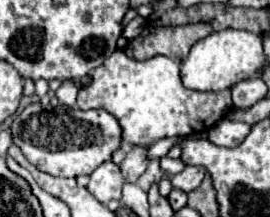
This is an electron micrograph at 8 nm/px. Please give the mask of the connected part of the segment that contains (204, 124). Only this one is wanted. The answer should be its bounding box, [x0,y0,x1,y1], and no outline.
[77,49,233,145]

